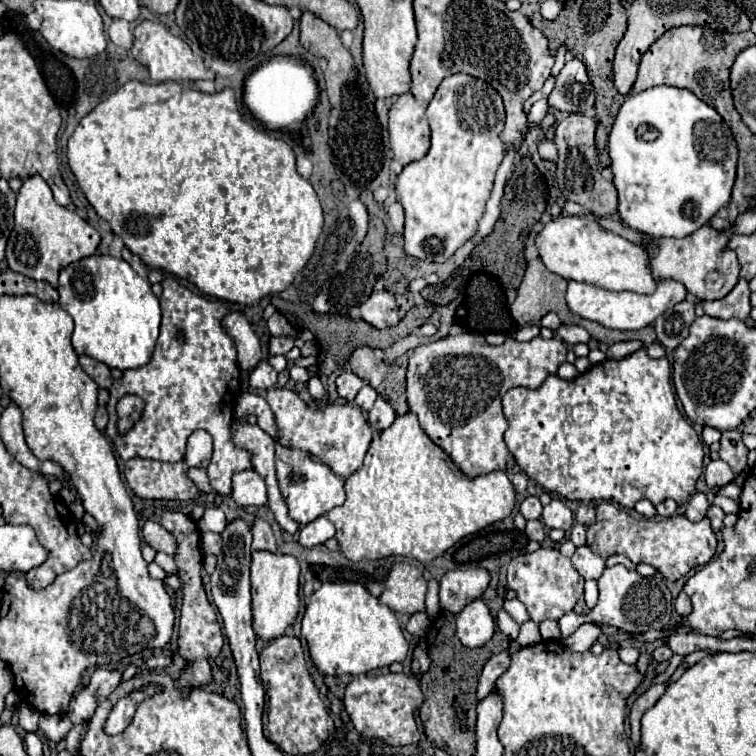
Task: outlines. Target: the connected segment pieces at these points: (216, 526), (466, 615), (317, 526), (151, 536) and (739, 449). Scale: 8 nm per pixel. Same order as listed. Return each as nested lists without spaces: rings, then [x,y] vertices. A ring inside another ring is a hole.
[[[218,506],[206,508],[206,512],[198,520],[198,528],[202,532],[218,532],[220,534],[224,530],[224,526],[226,526],[226,518],[224,518],[224,512]]]
[[[476,598],[456,614],[456,636],[466,648],[484,646],[494,634],[494,620],[488,606]]]
[[[320,516],[314,522],[310,522],[310,524],[300,528],[298,542],[302,546],[306,546],[306,548],[312,548],[312,546],[324,544],[328,538],[334,538],[334,532],[336,532],[334,524],[326,516]]]
[[[146,520],[146,524],[142,526],[142,538],[146,544],[150,544],[158,552],[166,552],[168,556],[172,556],[176,552],[174,536],[154,520]]]
[[[738,430],[722,432],[720,440],[720,458],[732,468],[734,474],[742,474],[746,468],[748,448],[742,442],[742,434]]]

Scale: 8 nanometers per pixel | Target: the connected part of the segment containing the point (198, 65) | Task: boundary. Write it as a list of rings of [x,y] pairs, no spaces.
[[[144,20],[134,28],[134,46],[132,46],[132,56],[144,64],[150,70],[150,78],[154,82],[164,82],[164,80],[174,80],[174,82],[194,82],[194,80],[214,80],[214,72],[208,70],[202,62],[200,56],[196,56],[190,46],[170,34],[170,30],[160,24],[160,22],[152,22],[152,20]]]

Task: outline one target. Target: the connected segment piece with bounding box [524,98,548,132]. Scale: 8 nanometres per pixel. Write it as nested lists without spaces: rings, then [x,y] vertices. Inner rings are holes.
[[[540,98],[538,102],[534,102],[534,104],[532,104],[532,108],[530,108],[530,112],[528,112],[528,126],[526,126],[526,130],[524,130],[524,132],[530,132],[534,126],[538,126],[538,124],[544,120],[546,112],[548,112],[546,98]]]

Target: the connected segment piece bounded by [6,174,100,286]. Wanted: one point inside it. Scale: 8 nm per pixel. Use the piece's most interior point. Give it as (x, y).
(46, 237)

